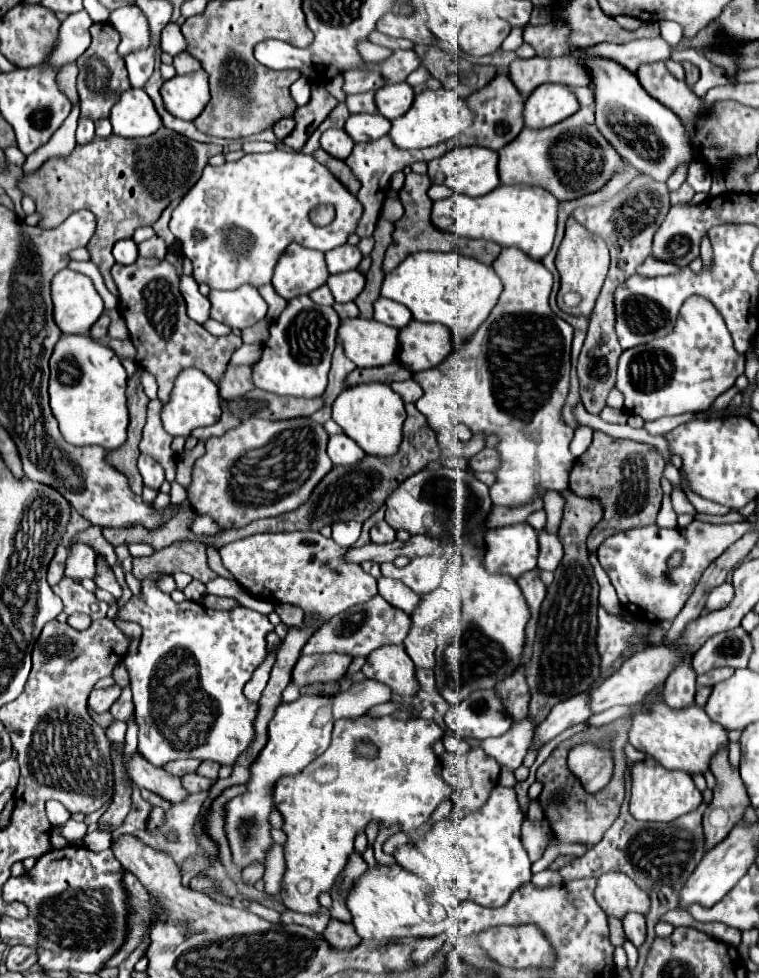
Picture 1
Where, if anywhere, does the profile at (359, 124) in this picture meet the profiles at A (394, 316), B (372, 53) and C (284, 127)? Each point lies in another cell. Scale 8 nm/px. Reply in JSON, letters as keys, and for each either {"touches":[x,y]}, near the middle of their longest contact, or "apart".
{"A":"apart","B":"apart","C":"apart"}

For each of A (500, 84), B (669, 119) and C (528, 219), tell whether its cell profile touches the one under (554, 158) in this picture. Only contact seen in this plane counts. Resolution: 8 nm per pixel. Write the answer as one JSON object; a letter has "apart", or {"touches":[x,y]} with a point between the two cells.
{"A":{"touches":[511,140]},"B":{"touches":[607,138]},"C":{"touches":[533,185]}}

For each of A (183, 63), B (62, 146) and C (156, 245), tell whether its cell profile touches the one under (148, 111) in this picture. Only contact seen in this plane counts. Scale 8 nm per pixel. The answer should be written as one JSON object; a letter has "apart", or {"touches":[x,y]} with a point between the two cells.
{"A":"apart","B":"apart","C":"apart"}

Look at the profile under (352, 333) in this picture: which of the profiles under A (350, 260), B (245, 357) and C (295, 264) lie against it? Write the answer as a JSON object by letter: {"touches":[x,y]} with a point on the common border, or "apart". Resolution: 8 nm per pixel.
{"A":"apart","B":"apart","C":"apart"}

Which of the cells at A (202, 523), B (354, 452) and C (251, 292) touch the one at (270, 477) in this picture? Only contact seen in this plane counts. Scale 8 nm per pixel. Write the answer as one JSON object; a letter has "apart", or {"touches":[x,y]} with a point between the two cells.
{"A":{"touches":[209,516]},"B":{"touches":[327,453]},"C":"apart"}

